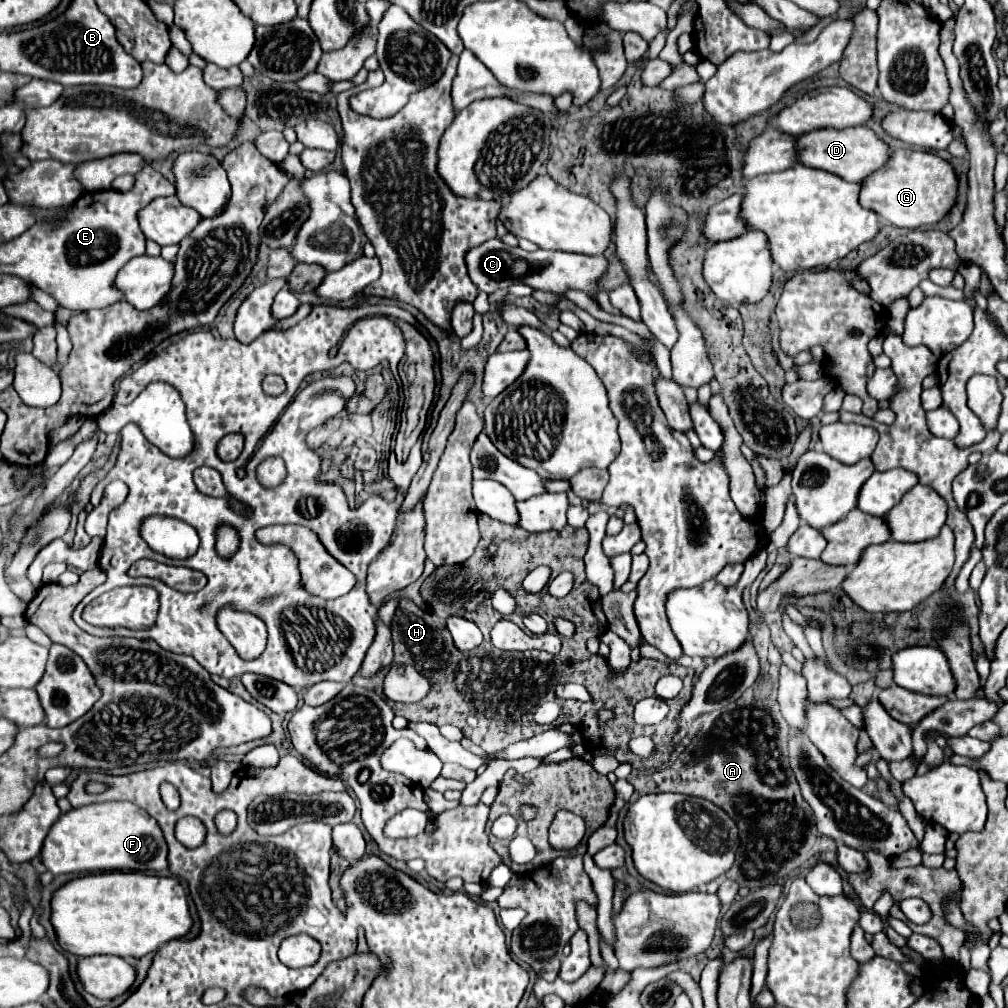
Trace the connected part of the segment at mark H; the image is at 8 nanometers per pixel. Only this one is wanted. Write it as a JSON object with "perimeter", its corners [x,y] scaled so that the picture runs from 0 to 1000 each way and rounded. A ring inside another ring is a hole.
{"perimeter":[[[476,510],[474,520],[476,520],[478,534],[476,534],[476,540],[472,542],[468,556],[462,556],[456,562],[448,562],[448,567],[440,567],[438,563],[435,563],[431,569],[427,569],[421,575],[419,585],[417,585],[419,595],[421,595],[419,603],[413,601],[405,593],[397,595],[397,599],[393,603],[393,609],[389,615],[391,657],[393,659],[409,659],[421,671],[427,671],[429,685],[427,685],[427,690],[416,697],[401,698],[384,694],[383,696],[390,702],[392,709],[400,710],[407,716],[423,715],[433,718],[433,720],[450,718],[460,726],[462,732],[466,732],[470,738],[474,738],[480,746],[498,744],[504,738],[510,738],[514,734],[530,730],[532,726],[565,716],[571,720],[571,724],[577,726],[579,736],[581,736],[581,740],[585,740],[587,748],[609,750],[613,756],[627,758],[629,764],[647,764],[647,762],[655,762],[659,756],[663,756],[665,748],[669,746],[669,740],[673,738],[671,736],[671,728],[675,724],[673,722],[673,708],[677,706],[679,698],[683,698],[683,694],[687,690],[688,665],[677,663],[673,659],[661,659],[661,657],[653,657],[653,655],[645,655],[645,653],[635,653],[633,657],[627,657],[623,661],[623,665],[619,665],[617,669],[611,671],[611,667],[607,665],[607,661],[603,659],[601,653],[583,647],[581,635],[585,631],[595,631],[601,625],[601,611],[597,607],[593,583],[589,579],[585,579],[581,575],[581,569],[579,569],[579,556],[577,554],[579,554],[581,544],[583,544],[583,526],[562,522],[556,528],[546,526],[546,528],[526,530],[514,522],[506,522],[506,520],[488,516],[486,512],[480,512],[480,510]],[[486,540],[494,542],[494,548],[488,552],[484,552]],[[536,560],[542,560],[548,563],[546,573],[552,573],[560,565],[569,569],[569,581],[562,593],[550,593],[542,587],[542,583],[534,589],[524,589],[522,585],[518,585],[518,575],[522,573],[522,569]],[[498,575],[504,575],[504,587],[512,593],[512,599],[514,599],[512,607],[506,611],[508,617],[518,619],[518,613],[522,609],[532,607],[546,617],[546,625],[550,625],[550,621],[548,621],[550,611],[560,611],[571,619],[571,629],[567,633],[558,633],[557,646],[554,651],[546,651],[546,661],[538,661],[538,659],[516,659],[516,661],[512,661],[512,659],[478,659],[478,649],[488,649],[486,647],[488,643],[484,641],[486,639],[486,625],[490,623],[490,619],[496,613],[500,613],[496,607],[492,607],[488,603],[488,589],[494,583],[498,583],[498,579],[500,579]],[[446,611],[464,613],[478,625],[480,637],[472,643],[472,649],[470,647],[456,647],[450,641],[448,631],[442,623],[442,615]],[[665,667],[669,671],[677,673],[679,683],[673,688],[673,692],[661,694],[661,698],[665,700],[665,708],[653,720],[647,720],[645,726],[643,724],[637,726],[637,728],[649,728],[651,738],[659,738],[659,734],[661,734],[661,740],[653,740],[651,748],[647,752],[639,754],[639,752],[629,750],[623,742],[625,732],[629,732],[635,726],[629,712],[627,712],[629,698],[643,692],[643,690],[649,690],[651,677]],[[562,677],[577,679],[585,687],[586,693],[583,696],[563,694],[562,700],[558,700],[556,710],[550,714],[550,718],[536,720],[530,714],[532,702],[536,698],[540,698],[542,690],[550,690],[548,685],[552,679],[562,679]],[[610,701],[611,712],[609,714],[605,714],[603,718],[593,716],[591,706],[602,702],[609,706]],[[466,708],[470,708],[474,712],[472,724],[462,720],[462,712]]]}

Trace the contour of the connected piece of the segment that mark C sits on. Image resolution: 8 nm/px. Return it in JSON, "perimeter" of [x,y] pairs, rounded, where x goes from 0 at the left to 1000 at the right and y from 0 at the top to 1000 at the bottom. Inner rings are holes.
{"perimeter":[[[490,236],[472,246],[466,246],[462,252],[462,264],[466,278],[482,292],[488,292],[496,286],[504,286],[516,278],[526,282],[530,288],[560,290],[562,286],[571,286],[589,292],[591,278],[601,270],[603,260],[599,258],[599,254],[577,254],[556,248],[520,250],[518,246],[508,246],[500,242],[496,236]]]}

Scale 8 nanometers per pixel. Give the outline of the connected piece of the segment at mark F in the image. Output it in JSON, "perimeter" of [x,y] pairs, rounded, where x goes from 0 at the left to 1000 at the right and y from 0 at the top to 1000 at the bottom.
{"perimeter":[[[99,796],[63,806],[44,831],[40,851],[48,865],[105,865],[137,863],[159,865],[167,861],[167,841],[157,815],[131,796]]]}

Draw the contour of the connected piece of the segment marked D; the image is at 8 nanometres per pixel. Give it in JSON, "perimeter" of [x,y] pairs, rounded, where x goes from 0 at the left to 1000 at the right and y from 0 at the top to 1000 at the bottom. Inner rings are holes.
{"perimeter":[[[845,125],[845,127],[812,127],[802,133],[796,133],[790,139],[790,157],[794,163],[802,167],[815,167],[825,171],[841,181],[853,181],[863,171],[871,169],[881,159],[883,147],[877,143],[863,127],[859,125]]]}

